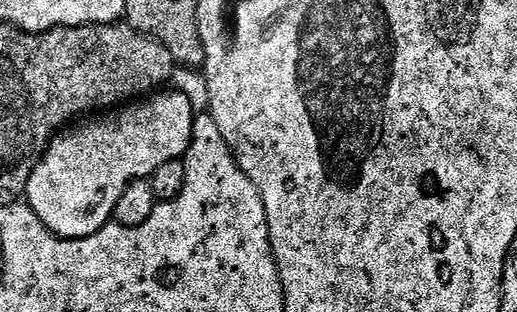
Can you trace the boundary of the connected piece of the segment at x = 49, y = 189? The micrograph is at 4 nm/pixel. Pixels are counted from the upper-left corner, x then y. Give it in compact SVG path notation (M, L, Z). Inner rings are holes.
M168 91L109 111L93 124L81 123L76 126L81 128L61 131L49 144L47 152L41 156L28 179L26 203L54 235L63 236L66 240L81 240L94 234L113 219L116 204L128 186L135 180L149 179L163 163L181 159L187 153L192 143L192 100L184 92Z

